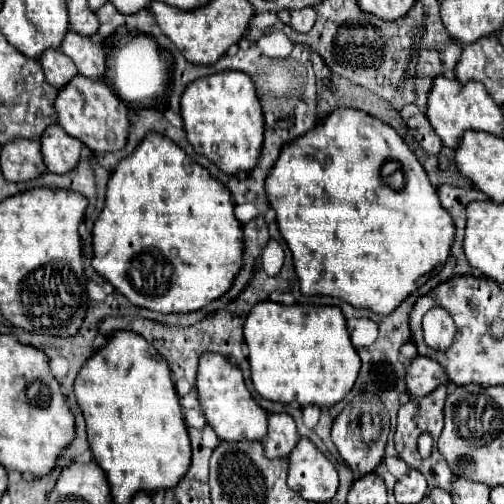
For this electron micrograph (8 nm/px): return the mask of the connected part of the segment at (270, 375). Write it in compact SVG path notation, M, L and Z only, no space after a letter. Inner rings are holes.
M261 301L245 319L243 333L249 347L253 385L257 393L269 401L297 401L301 407L333 407L351 391L361 369L339 307Z

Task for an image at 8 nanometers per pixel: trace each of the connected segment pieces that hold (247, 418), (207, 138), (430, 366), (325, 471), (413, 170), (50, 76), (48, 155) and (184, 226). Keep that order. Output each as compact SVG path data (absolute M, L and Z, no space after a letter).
M207 353L199 361L197 393L207 423L213 427L221 441L263 441L267 435L267 411L257 405L245 387L241 369L233 367L227 357L219 353Z
M221 71L193 81L181 97L181 117L193 149L199 155L205 155L221 171L229 175L247 173L259 163L265 119L249 75L241 71Z
M417 355L411 365L407 367L407 389L409 389L409 395L413 397L423 397L431 391L435 391L435 387L439 385L449 385L449 377L445 373L445 369L429 359L429 357L421 357Z
M305 437L289 455L289 487L313 503L329 503L339 487L339 475L333 463Z
M335 109L323 123L319 123L315 129L311 129L307 135L299 137L295 143L283 147L275 167L271 169L267 177L267 197L271 207L277 213L277 223L283 239L287 241L291 253L293 253L293 263L295 263L295 273L301 281L301 291L303 295L329 295L329 297L339 297L341 301L353 305L353 307L367 307L373 313L379 315L389 315L399 307L399 301L407 299L413 291L419 287L419 279L433 273L435 269L443 267L443 263L449 257L451 251L451 239L455 239L455 225L447 209L439 203L437 189L431 185L427 179L427 173L423 165L417 161L413 151L405 145L405 141L383 121L355 109Z
M45 51L43 57L39 59L47 77L47 83L51 83L55 89L65 87L75 75L79 75L75 63L61 51Z
M51 125L45 129L41 137L43 159L51 173L67 173L75 169L75 163L81 161L83 143L63 131L59 125Z
M149 133L133 155L125 157L107 185L107 203L93 229L93 269L135 307L169 313L191 313L225 295L243 267L243 231L233 213L229 189L193 163L171 139Z

